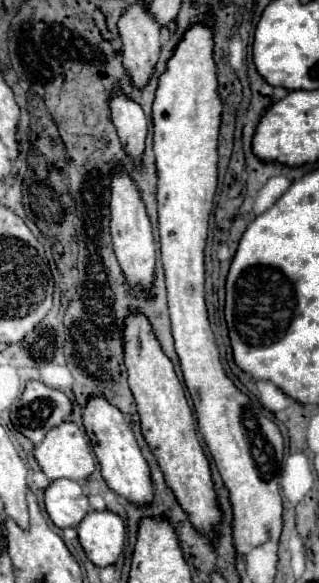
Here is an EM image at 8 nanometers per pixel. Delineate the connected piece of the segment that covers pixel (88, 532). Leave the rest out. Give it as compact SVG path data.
M89 511L77 527L87 557L97 567L117 561L125 545L125 521L113 511Z

